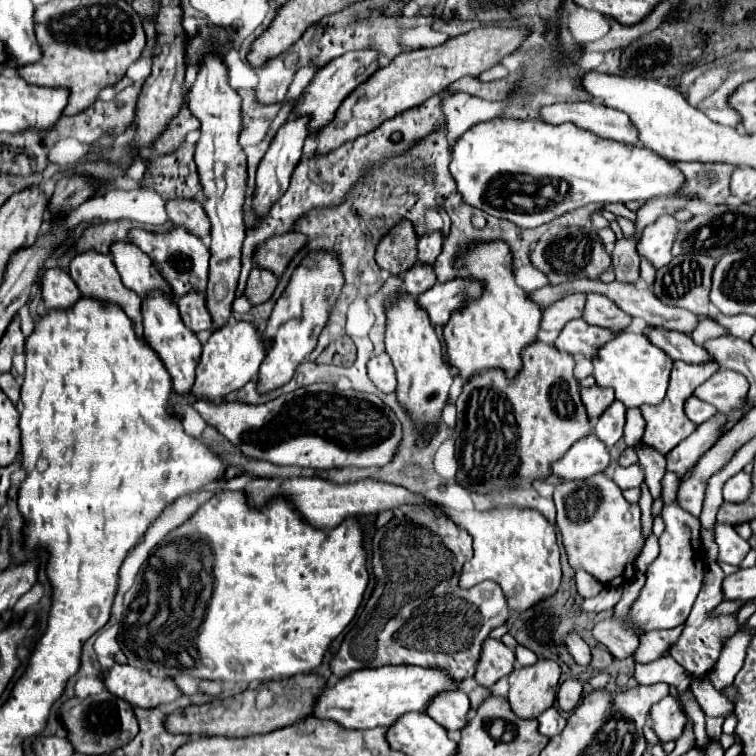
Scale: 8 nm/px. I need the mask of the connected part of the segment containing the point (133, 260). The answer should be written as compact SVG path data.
M128 240L114 242L110 246L110 256L122 276L122 284L128 290L134 290L138 296L146 296L150 290L170 292L166 280L162 280L160 272L154 268L150 256L146 256L138 246Z

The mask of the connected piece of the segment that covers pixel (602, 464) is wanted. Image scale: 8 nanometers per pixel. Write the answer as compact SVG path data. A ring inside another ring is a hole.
M594 436L580 438L558 462L552 464L552 474L562 480L582 480L584 476L594 476L604 472L610 456L606 446Z

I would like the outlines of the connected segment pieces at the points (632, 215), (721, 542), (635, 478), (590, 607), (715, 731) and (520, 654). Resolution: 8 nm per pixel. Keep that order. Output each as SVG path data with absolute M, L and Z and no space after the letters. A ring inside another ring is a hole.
M611 203L606 205L606 211L614 212L616 216L622 216L632 221L633 224L636 222L636 213L629 210L625 205L619 203Z
M716 524L716 544L720 546L718 560L734 566L738 566L750 552L750 544L736 534L734 526L728 524Z
M632 464L632 466L614 466L614 476L612 480L622 488L634 488L639 487L644 480L644 472L640 468L640 464Z
M604 588L600 594L596 594L594 598L588 598L580 604L582 612L602 612L602 610L610 610L616 606L616 602L622 596L622 588Z
M706 718L706 732L708 732L710 738L720 740L720 734L722 734L722 722L724 722L724 718Z
M518 646L516 648L516 660L522 664L522 666L528 666L528 664L534 664L538 660L538 656L534 652L530 652L526 646Z

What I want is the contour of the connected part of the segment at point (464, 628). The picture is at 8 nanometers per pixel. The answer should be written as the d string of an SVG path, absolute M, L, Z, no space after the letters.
M414 508L378 528L372 552L376 590L330 662L332 674L340 678L360 668L414 664L442 668L454 680L474 676L484 640L508 620L510 610L496 582L460 588L458 572L472 558L472 536L446 516Z

